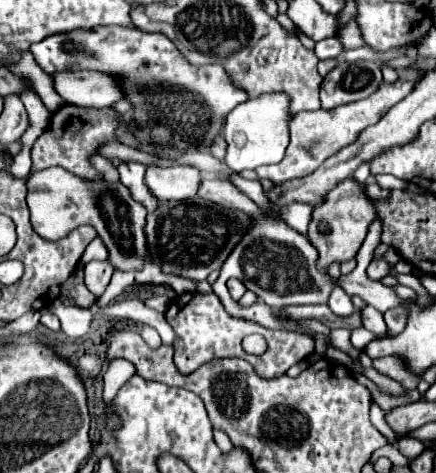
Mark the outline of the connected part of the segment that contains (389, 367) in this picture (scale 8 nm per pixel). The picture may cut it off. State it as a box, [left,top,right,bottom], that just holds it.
[374,355,418,389]

